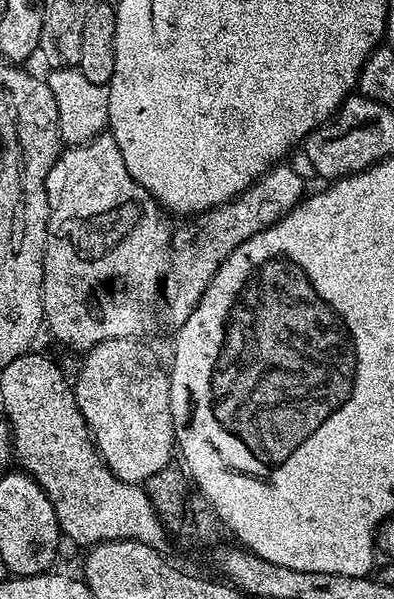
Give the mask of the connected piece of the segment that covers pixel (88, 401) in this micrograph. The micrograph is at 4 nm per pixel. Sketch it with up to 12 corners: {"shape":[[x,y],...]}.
{"shape":[[141,338],[85,351],[74,395],[102,461],[146,483],[175,453],[170,376]]}

